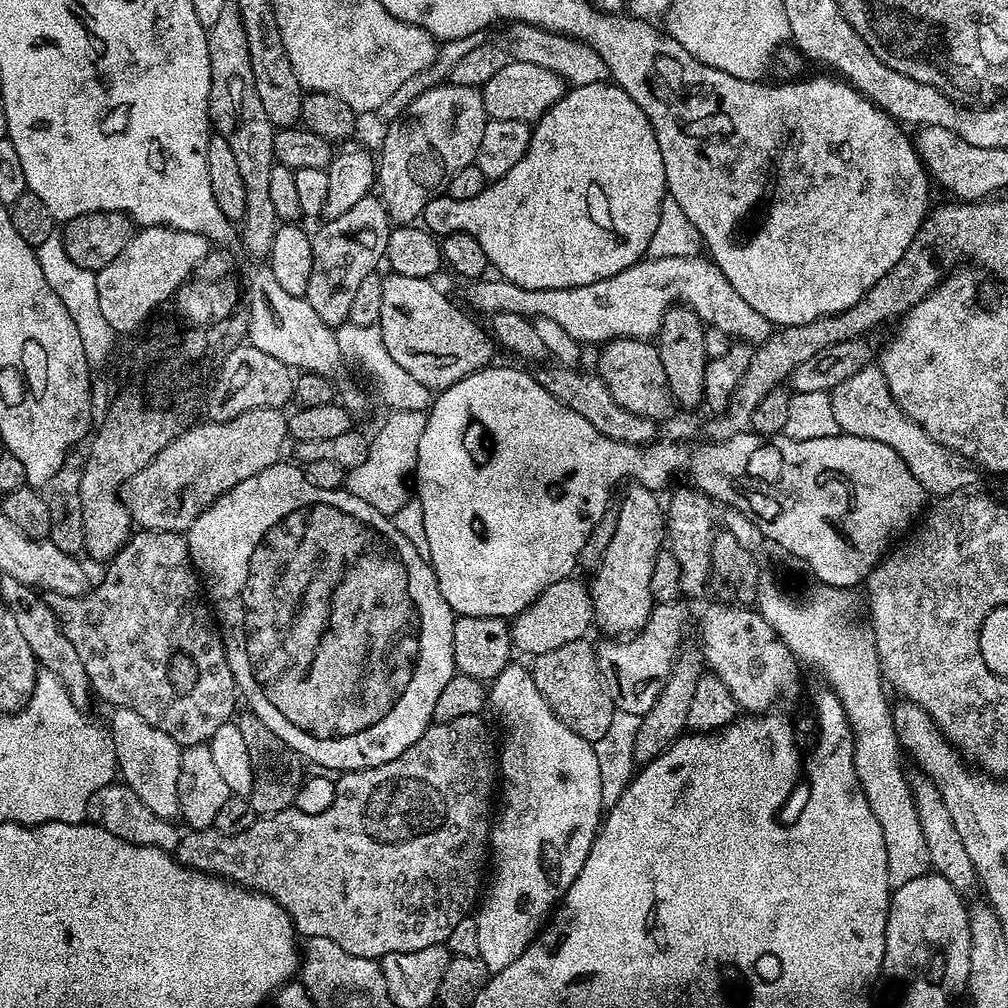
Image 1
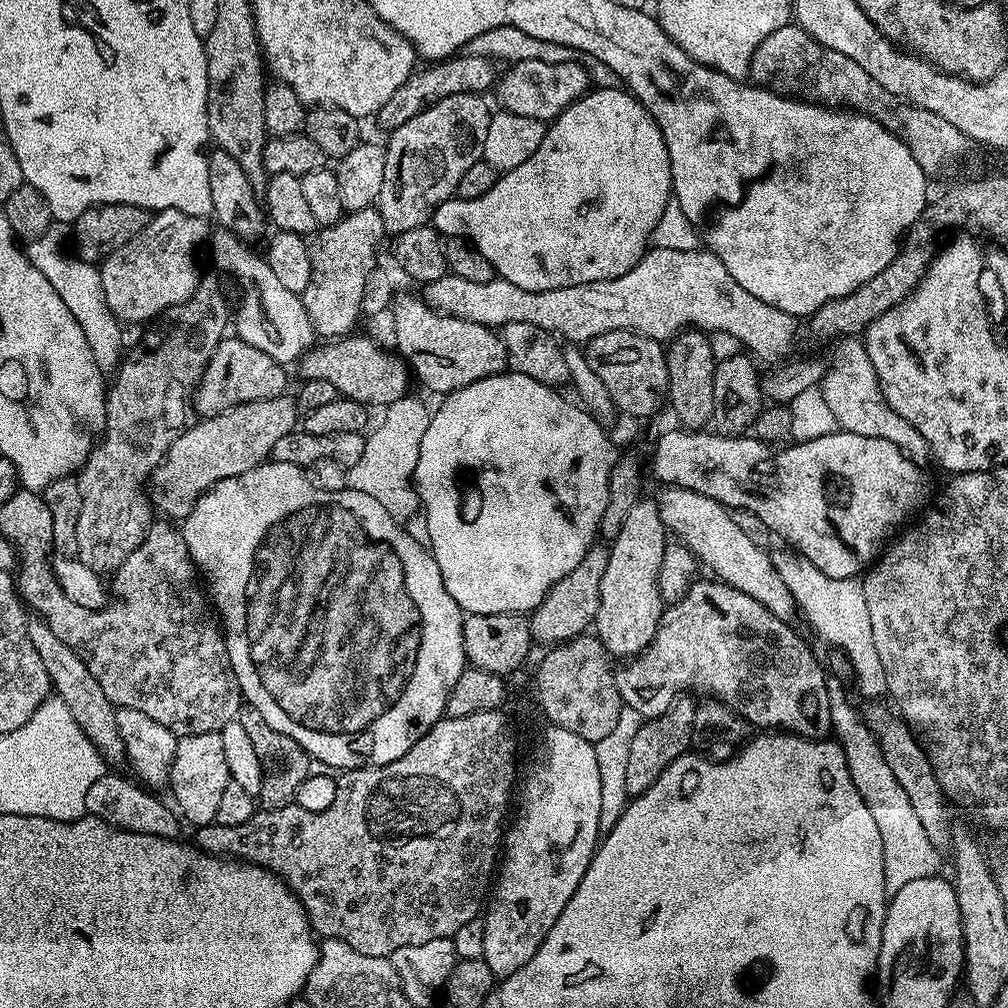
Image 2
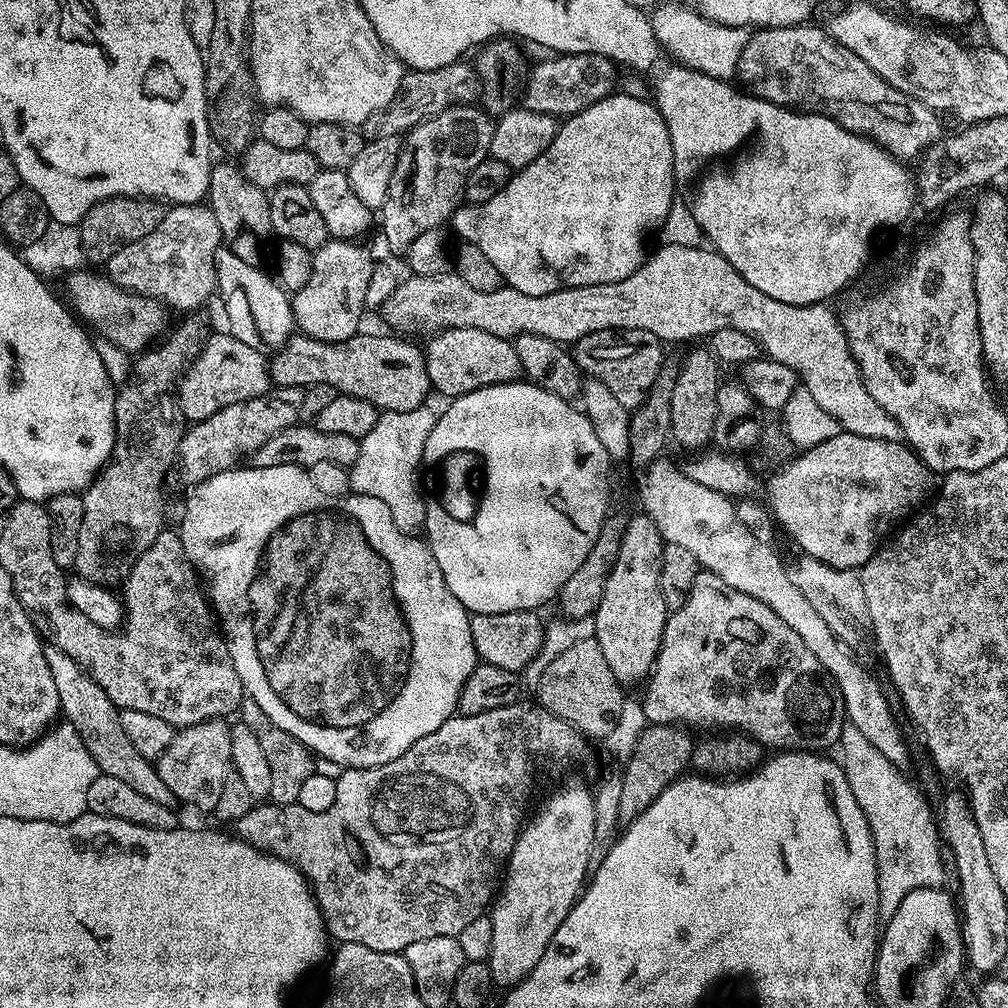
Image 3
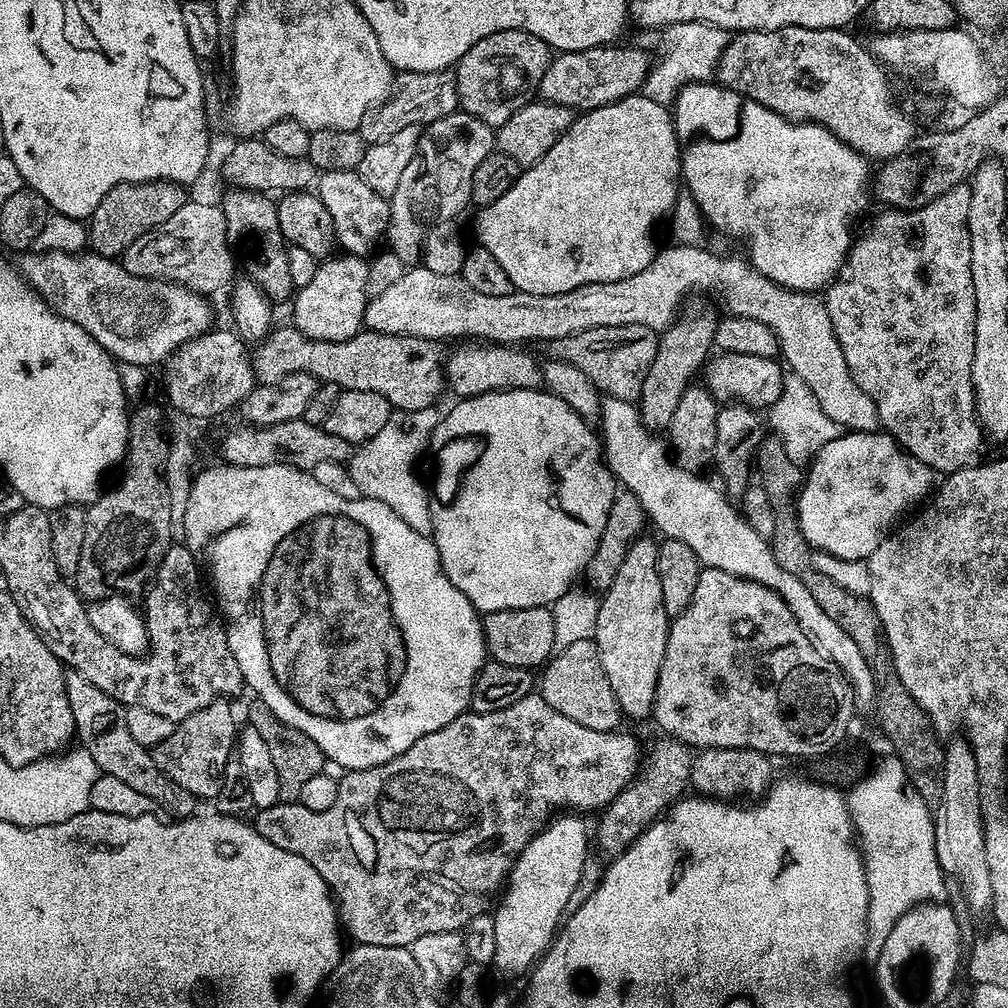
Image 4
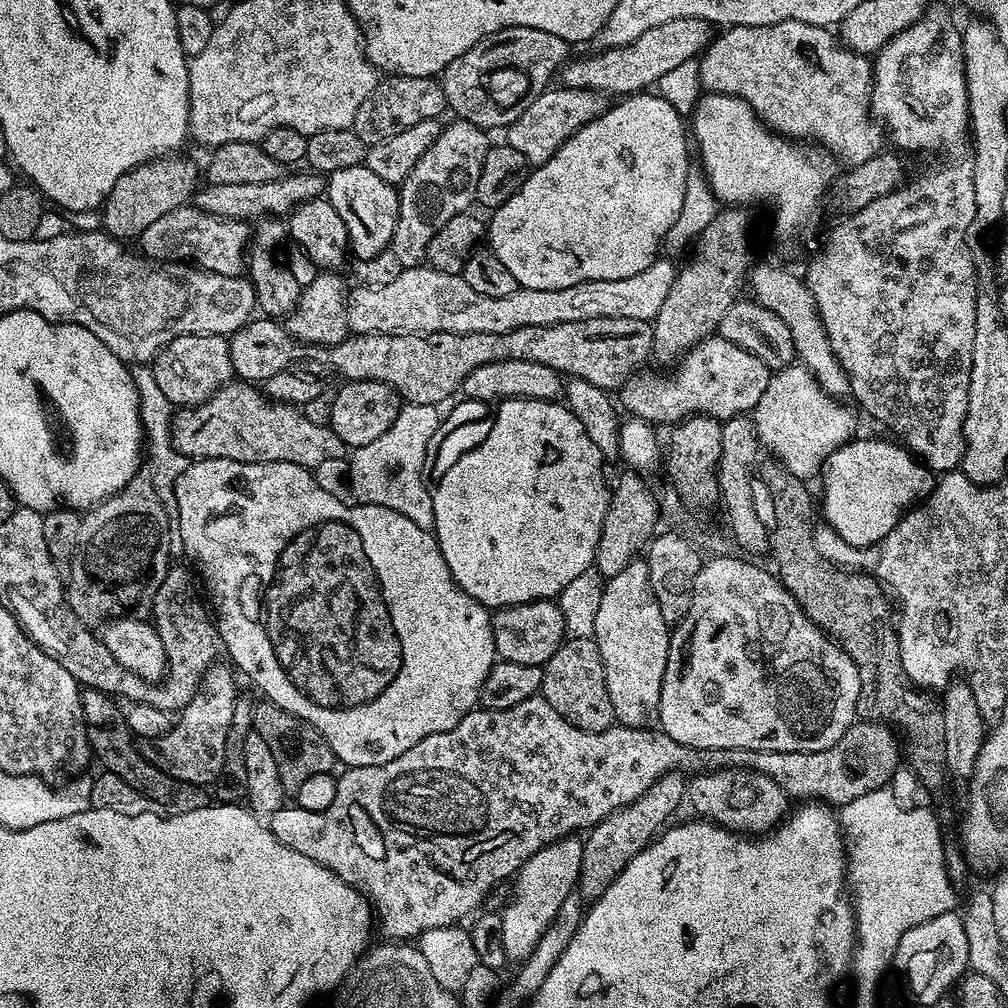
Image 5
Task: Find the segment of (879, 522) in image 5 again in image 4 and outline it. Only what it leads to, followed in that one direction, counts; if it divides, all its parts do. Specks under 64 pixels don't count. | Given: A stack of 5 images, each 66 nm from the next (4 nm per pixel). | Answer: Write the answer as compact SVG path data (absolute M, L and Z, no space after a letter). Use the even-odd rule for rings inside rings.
M872 432L841 433L816 455L820 460L811 461L816 468L806 472L812 480L804 478L798 493L804 500L796 500L797 524L804 524L800 532L808 532L804 540L817 551L838 558L864 559L864 552L872 554L893 531L889 524L872 528Z

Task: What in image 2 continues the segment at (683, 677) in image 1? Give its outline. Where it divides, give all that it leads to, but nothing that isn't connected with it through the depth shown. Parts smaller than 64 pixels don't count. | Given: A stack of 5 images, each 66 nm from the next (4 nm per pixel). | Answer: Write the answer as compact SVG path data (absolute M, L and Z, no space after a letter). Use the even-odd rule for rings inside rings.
M681 694L677 696L676 700L664 714L659 715L658 718L644 720L638 729L630 747L629 763L627 763L626 790L628 791L629 797L635 798L646 790L650 790L650 786L654 786L654 782L657 780L659 774L662 774L662 770L664 770L674 758L685 755L691 749L693 745L693 724L697 701L695 699L692 700L688 696L691 695Z

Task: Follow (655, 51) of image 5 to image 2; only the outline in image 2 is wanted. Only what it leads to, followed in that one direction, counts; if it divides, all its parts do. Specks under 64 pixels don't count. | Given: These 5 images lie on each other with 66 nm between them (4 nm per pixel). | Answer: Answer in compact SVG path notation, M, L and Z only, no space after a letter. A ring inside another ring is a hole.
M528 60L513 63L505 75L499 77L494 93L503 111L525 115L526 118L538 118L545 122L555 120L562 110L569 108L590 88L589 71L579 61L570 60L560 63Z

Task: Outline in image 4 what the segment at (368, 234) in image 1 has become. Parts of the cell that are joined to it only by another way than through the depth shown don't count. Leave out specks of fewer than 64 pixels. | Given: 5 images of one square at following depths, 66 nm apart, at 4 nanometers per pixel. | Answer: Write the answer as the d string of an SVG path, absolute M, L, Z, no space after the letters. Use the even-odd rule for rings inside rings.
M336 254L319 265L311 282L306 282L291 301L291 327L298 329L306 338L322 342L346 342L364 328L364 311L369 302L366 290L368 260L363 256Z

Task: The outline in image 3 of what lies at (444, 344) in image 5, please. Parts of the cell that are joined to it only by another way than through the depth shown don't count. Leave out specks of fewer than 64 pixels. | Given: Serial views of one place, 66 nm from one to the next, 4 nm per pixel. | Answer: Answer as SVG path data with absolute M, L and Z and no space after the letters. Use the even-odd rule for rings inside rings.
M611 328L586 334L586 338L576 341L574 355L576 365L585 377L602 382L602 386L610 386L610 394L614 394L614 398L618 398L622 406L634 410L644 403L648 391L665 367L664 348L662 341L650 334L650 330ZM303 334L288 337L270 360L273 385L305 389L310 384L334 386L337 394L370 402L377 410L401 412L425 407L432 383L426 374L421 345L399 340L399 335L357 334L342 342L322 342Z

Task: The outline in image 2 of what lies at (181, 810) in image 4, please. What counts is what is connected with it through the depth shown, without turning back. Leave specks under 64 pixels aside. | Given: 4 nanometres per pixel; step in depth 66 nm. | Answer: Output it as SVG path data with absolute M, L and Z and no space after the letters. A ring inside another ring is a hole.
M32 618L28 621L28 633L30 642L34 642L34 650L38 650L38 658L42 658L42 666L46 666L46 674L52 680L52 692L59 696L62 702L66 702L66 710L74 717L74 722L82 726L82 734L94 742L94 750L104 759L105 765L123 765L126 761L126 746L122 746L122 736L118 734L118 722L116 721L116 708L102 694L102 686L94 679L94 674L86 670L86 662L78 658L78 654L46 622L39 618Z

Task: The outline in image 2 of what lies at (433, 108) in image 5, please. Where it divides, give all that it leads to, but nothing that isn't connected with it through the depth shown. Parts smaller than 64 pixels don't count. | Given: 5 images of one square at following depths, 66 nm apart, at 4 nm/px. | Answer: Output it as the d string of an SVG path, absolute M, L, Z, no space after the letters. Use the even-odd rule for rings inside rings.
M457 54L431 66L424 66L428 68L421 67L413 71L412 76L406 78L406 82L398 86L398 90L394 90L394 94L390 94L390 99L381 106L379 112L375 113L374 120L377 120L385 130L391 130L402 126L402 122L414 118L414 114L426 110L434 102L442 102L442 98L450 98L450 94L487 93L487 88L489 91L498 80L495 66L497 65L486 57Z

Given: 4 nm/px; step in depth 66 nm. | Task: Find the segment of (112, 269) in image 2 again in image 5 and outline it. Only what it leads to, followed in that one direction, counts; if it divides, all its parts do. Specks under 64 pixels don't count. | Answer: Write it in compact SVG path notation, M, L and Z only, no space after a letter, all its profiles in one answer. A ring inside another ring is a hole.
M185 206L170 210L170 214L158 218L158 222L152 223L138 237L138 245L140 244L139 251L149 258L165 262L187 262L206 272L238 276L246 268L249 239L249 229L241 221L224 220L195 206Z

